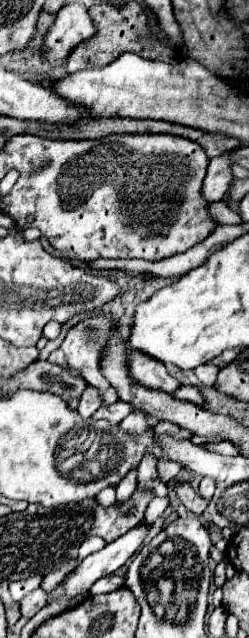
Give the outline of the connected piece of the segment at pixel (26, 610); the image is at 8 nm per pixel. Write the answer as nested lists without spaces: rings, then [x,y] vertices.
[[[39,587],[39,589],[31,591],[29,595],[25,595],[19,603],[21,603],[21,615],[23,617],[33,617],[39,609],[43,609],[47,605],[47,593]]]

